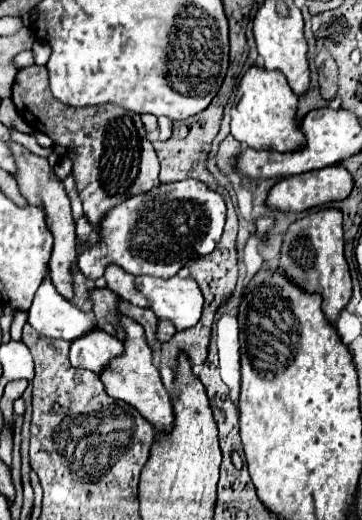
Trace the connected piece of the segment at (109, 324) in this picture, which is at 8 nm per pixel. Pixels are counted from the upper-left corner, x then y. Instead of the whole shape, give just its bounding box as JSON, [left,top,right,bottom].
[89,287,123,339]

